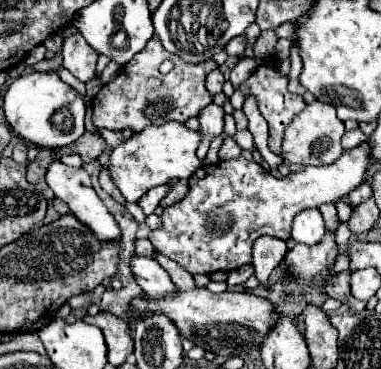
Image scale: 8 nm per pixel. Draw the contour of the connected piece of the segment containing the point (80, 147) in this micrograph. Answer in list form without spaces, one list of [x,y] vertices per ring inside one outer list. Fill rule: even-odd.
[[[86,132],[82,138],[78,138],[74,144],[70,144],[70,146],[66,146],[66,148],[58,148],[56,150],[56,154],[58,154],[58,158],[60,156],[64,156],[64,154],[80,154],[82,156],[82,162],[84,164],[88,164],[88,162],[92,162],[92,160],[96,160],[106,148],[110,148],[108,144],[106,144],[106,140],[98,134],[98,132]]]

